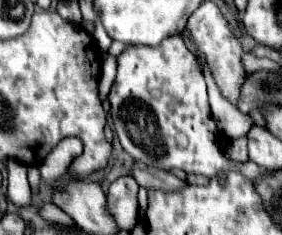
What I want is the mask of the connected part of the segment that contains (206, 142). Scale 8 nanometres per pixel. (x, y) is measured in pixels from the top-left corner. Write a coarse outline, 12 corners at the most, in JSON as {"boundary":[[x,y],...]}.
{"boundary":[[180,35],[118,55],[110,119],[164,171],[255,181],[222,155],[204,75]]}

